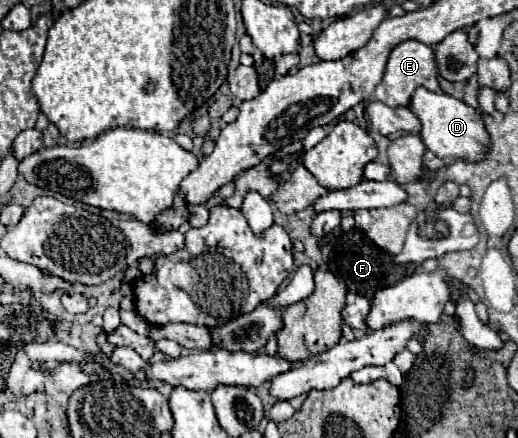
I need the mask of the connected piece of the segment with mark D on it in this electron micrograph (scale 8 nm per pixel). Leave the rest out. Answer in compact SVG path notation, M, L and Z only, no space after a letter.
M419 87L415 95L411 97L409 111L417 115L421 121L421 131L419 137L423 139L425 147L433 151L441 159L469 159L469 161L479 161L485 157L487 145L489 145L489 135L483 127L481 115L465 105L461 99L455 99L443 91L429 91L425 87Z

